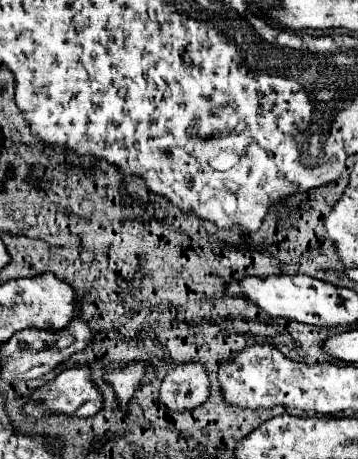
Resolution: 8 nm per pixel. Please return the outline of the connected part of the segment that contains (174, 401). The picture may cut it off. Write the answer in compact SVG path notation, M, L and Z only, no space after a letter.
M185 363L169 371L161 383L159 399L165 407L185 411L209 397L209 379L201 363Z

